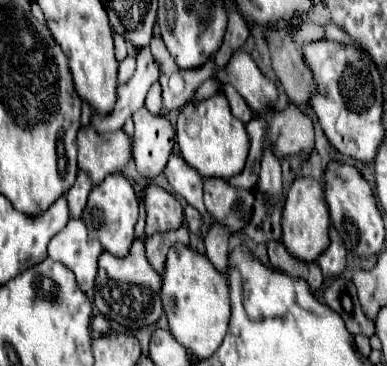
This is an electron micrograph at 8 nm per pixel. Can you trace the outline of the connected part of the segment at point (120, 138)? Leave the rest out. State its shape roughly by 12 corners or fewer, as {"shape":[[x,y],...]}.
{"shape":[[77,132],[79,170],[95,184],[133,162],[125,132]]}

